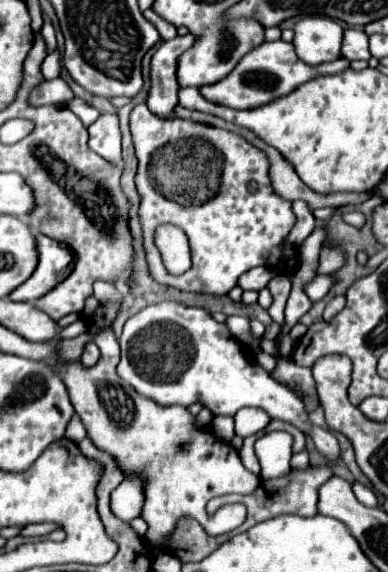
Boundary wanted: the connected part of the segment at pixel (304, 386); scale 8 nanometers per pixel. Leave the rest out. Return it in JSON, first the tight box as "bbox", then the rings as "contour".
{"bbox":[274,358,318,412],"contour":[[[280,358],[278,360],[278,368],[274,370],[274,380],[278,382],[286,382],[292,388],[298,388],[302,392],[306,392],[306,410],[312,412],[318,406],[318,396],[316,396],[316,388],[314,388],[314,378],[312,378],[312,370],[310,368],[302,368],[298,364],[294,364],[290,358]]]}

